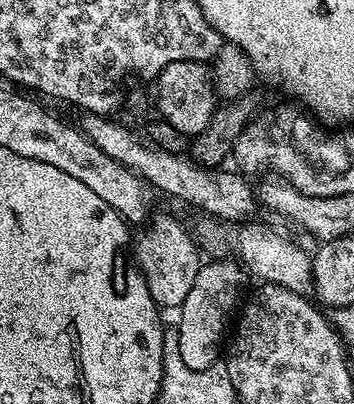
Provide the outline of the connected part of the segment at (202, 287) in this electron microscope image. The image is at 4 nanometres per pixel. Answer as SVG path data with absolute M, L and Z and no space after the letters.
M206 264L201 272L195 275L191 291L187 291L187 299L183 299L179 307L181 318L177 321L177 357L185 369L203 371L212 369L218 364L217 336L221 333L221 320L224 319L225 312L233 301L232 285L236 281L236 275L225 265L216 269L215 266Z

